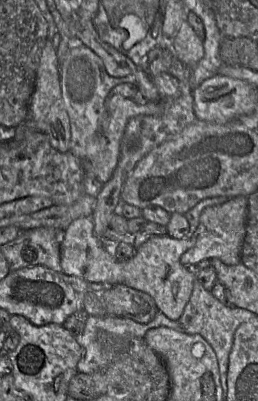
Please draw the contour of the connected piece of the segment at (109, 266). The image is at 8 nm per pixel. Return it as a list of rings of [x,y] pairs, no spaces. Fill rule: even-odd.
[[[81,217],[64,230],[61,243],[62,273],[76,276],[88,283],[101,283],[105,286],[124,284],[149,294],[160,312],[171,320],[178,320],[188,303],[196,280],[187,266],[180,262],[181,256],[195,245],[195,236],[188,239],[175,239],[168,236],[155,236],[143,243],[132,258],[120,261],[111,252],[111,247],[94,234],[91,217]]]

